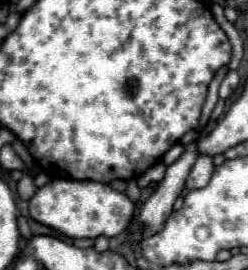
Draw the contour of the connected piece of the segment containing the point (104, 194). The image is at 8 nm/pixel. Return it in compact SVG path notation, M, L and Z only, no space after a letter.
M51 180L29 200L29 214L37 222L59 230L69 238L113 238L127 228L133 210L135 204L125 192L117 192L109 184L93 180Z

